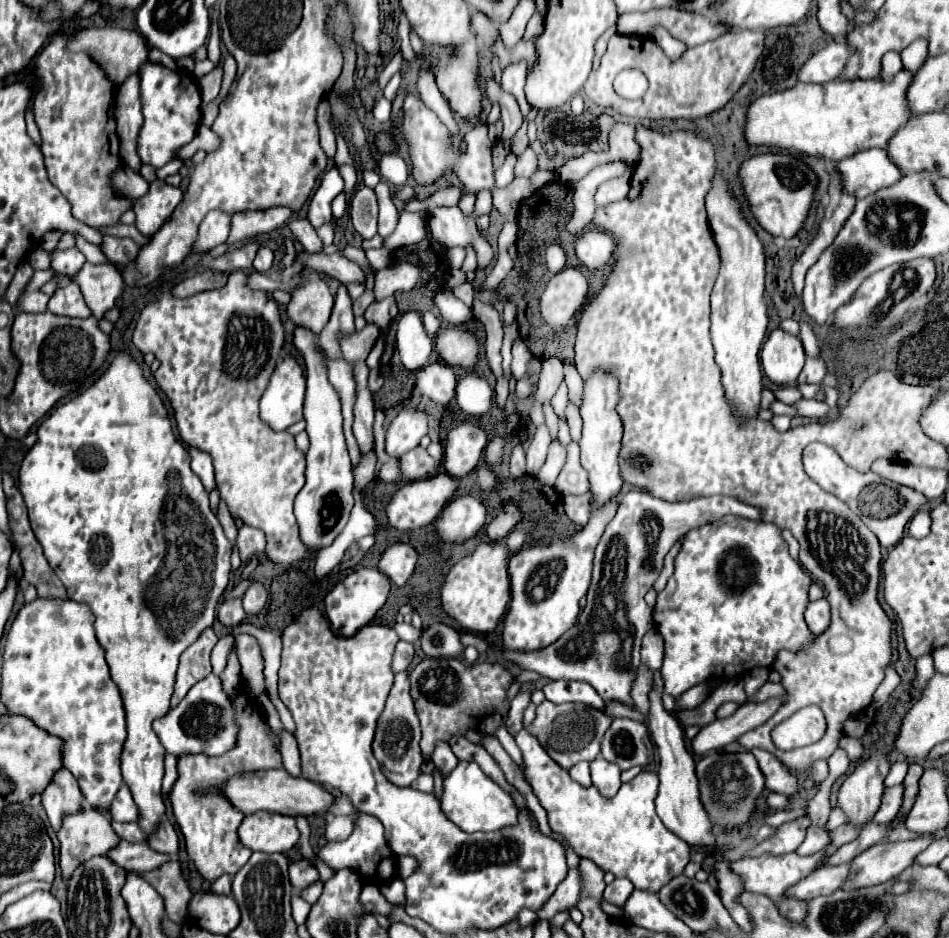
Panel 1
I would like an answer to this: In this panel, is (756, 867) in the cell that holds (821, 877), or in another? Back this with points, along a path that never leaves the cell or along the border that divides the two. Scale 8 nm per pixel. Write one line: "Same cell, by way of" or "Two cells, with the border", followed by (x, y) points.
Two cells, with the border (807, 901), (787, 899), (783, 897), (783, 893), (786, 893), (786, 890), (791, 885), (796, 884), (803, 877), (809, 876), (817, 867), (823, 865)

